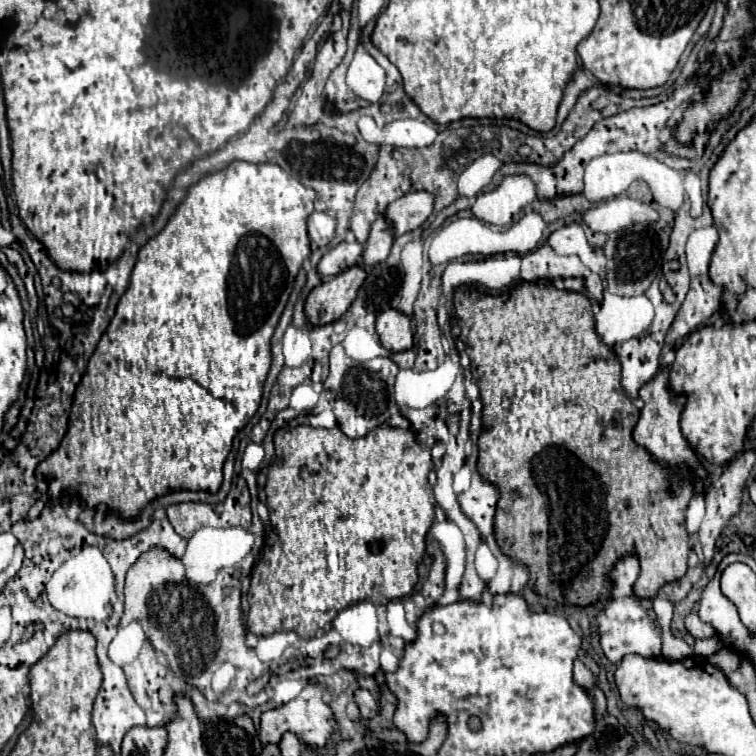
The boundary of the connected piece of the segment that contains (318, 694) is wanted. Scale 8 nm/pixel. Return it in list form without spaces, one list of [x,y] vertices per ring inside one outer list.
[[[307,684],[305,690],[295,700],[291,700],[289,704],[285,704],[277,710],[265,712],[261,716],[261,740],[265,744],[267,742],[279,744],[279,740],[285,732],[293,732],[299,738],[303,738],[307,742],[307,746],[311,746],[311,748],[325,746],[329,734],[335,730],[335,722],[333,722],[331,708],[323,702],[323,694],[325,694],[325,688],[321,684]]]

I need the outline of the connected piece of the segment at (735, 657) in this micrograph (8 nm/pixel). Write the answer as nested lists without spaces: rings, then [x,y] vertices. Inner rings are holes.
[[[721,648],[711,656],[711,664],[717,666],[719,670],[723,670],[723,674],[731,674],[733,670],[739,668],[741,656],[729,648]]]

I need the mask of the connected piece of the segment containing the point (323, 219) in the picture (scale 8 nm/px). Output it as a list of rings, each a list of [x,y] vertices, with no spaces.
[[[313,212],[307,220],[307,230],[311,242],[317,246],[327,246],[335,236],[335,218],[327,212]]]

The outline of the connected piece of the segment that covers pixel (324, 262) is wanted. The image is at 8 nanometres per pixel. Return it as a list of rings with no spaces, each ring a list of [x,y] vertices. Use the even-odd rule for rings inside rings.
[[[341,242],[341,244],[337,244],[335,248],[331,248],[321,258],[321,262],[317,266],[319,276],[335,276],[335,274],[343,272],[345,268],[355,266],[361,258],[361,252],[363,252],[363,246],[359,242],[353,242],[353,244]]]

